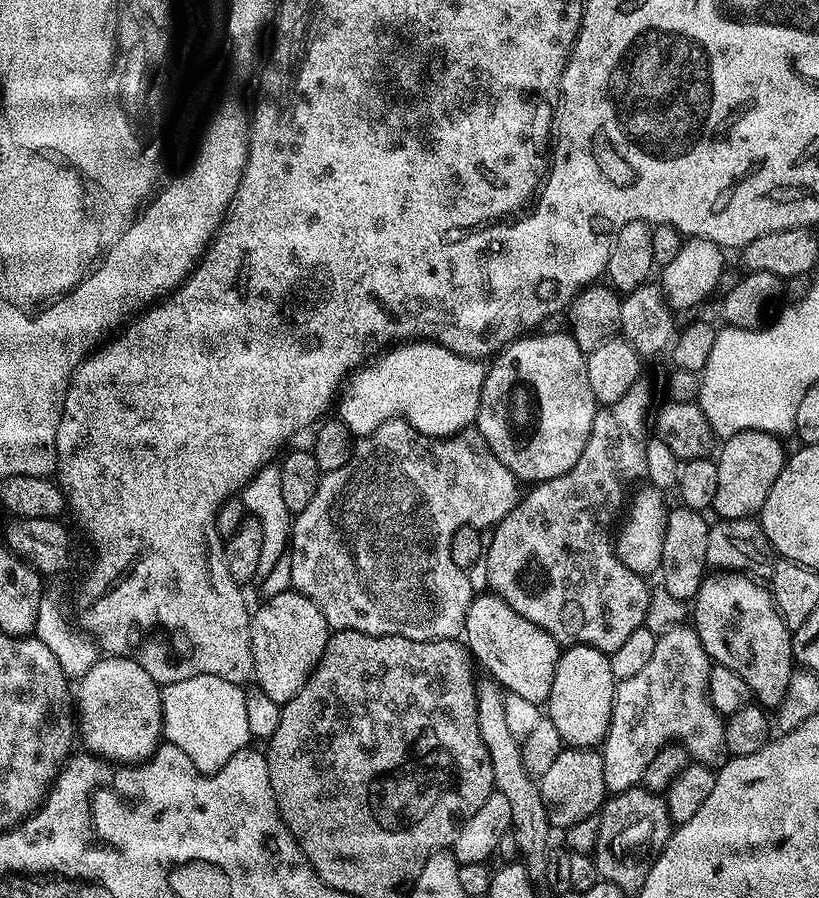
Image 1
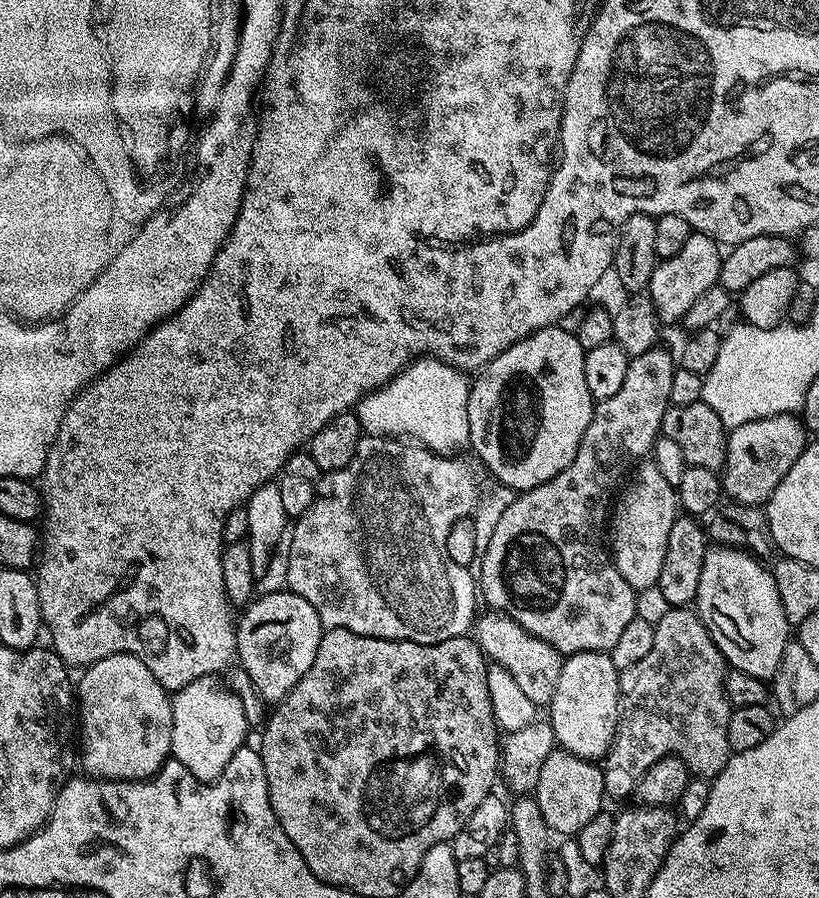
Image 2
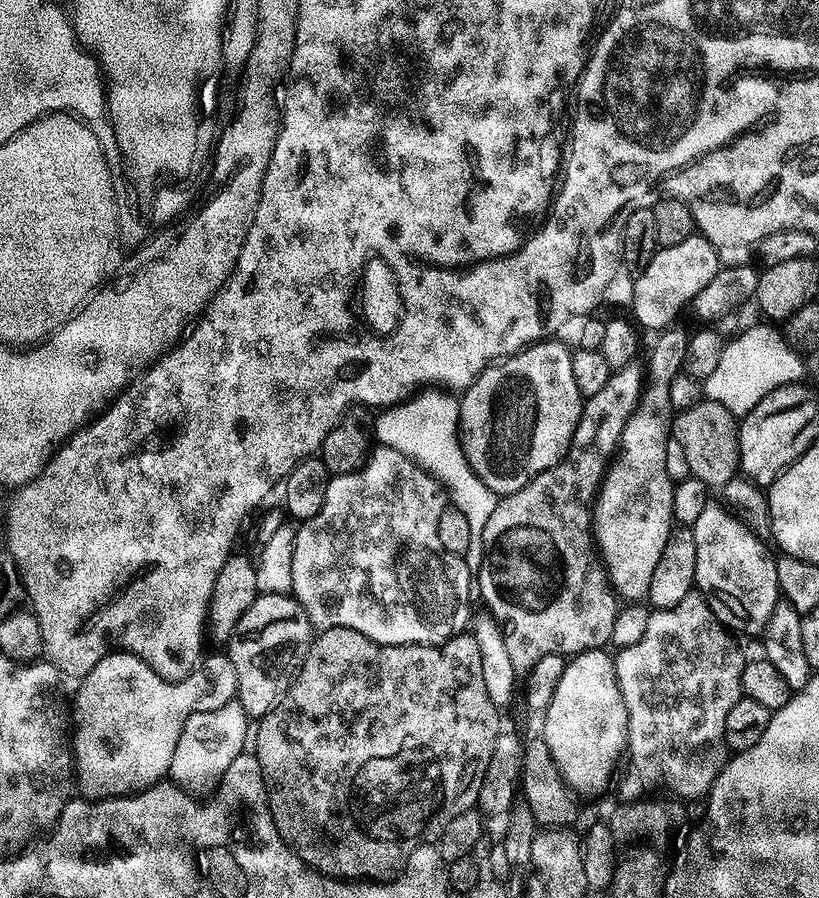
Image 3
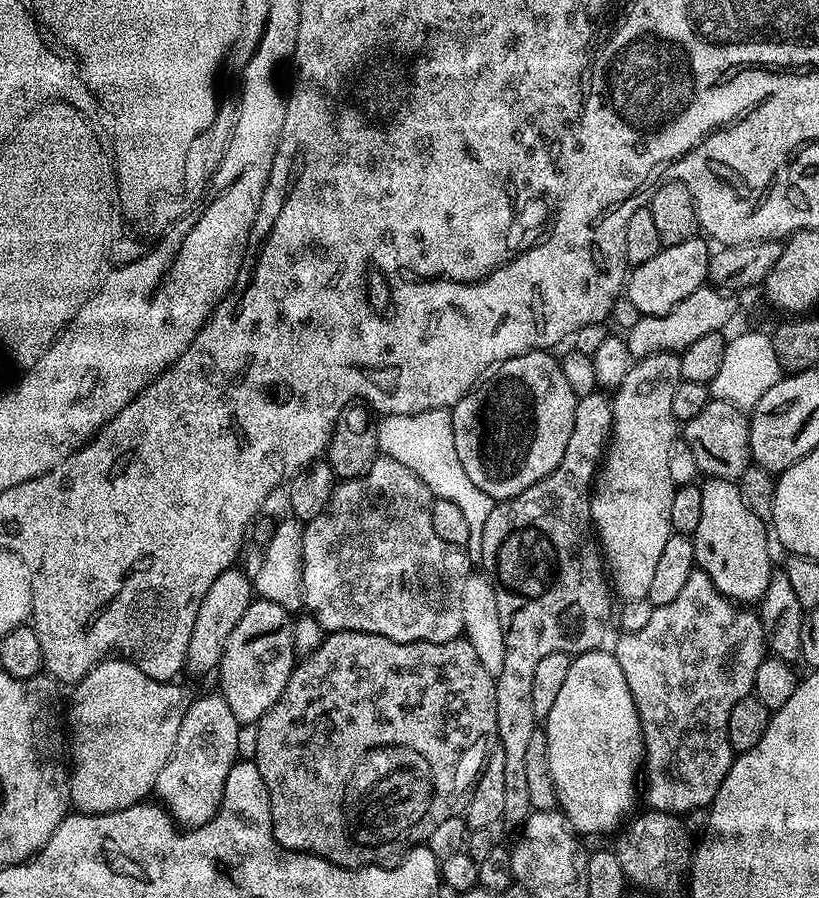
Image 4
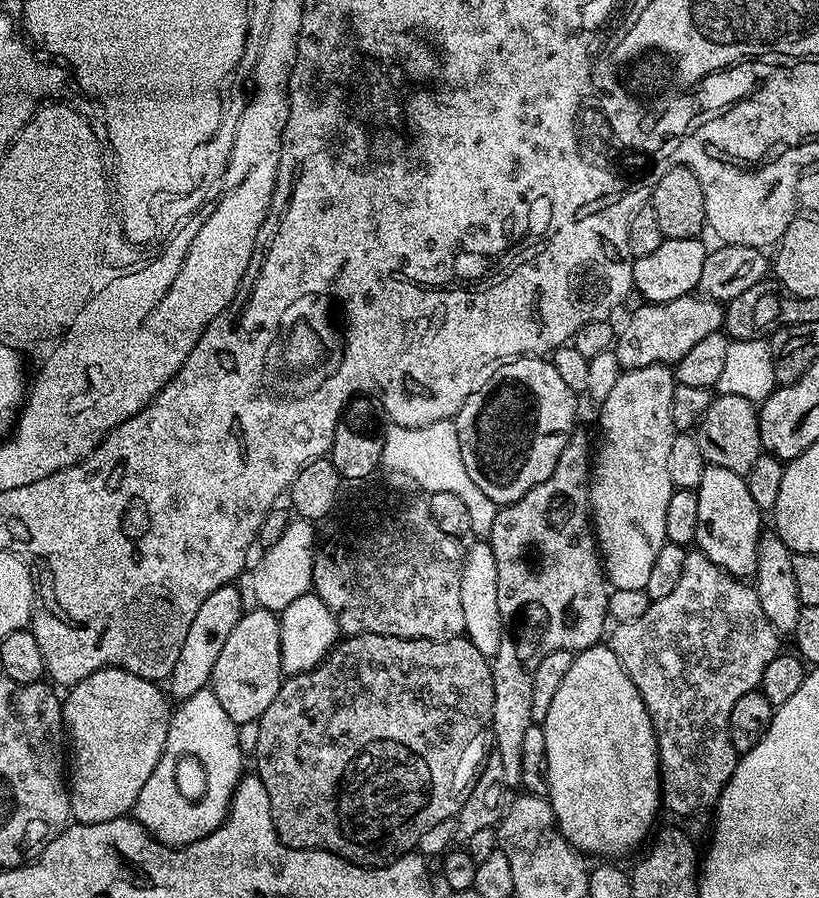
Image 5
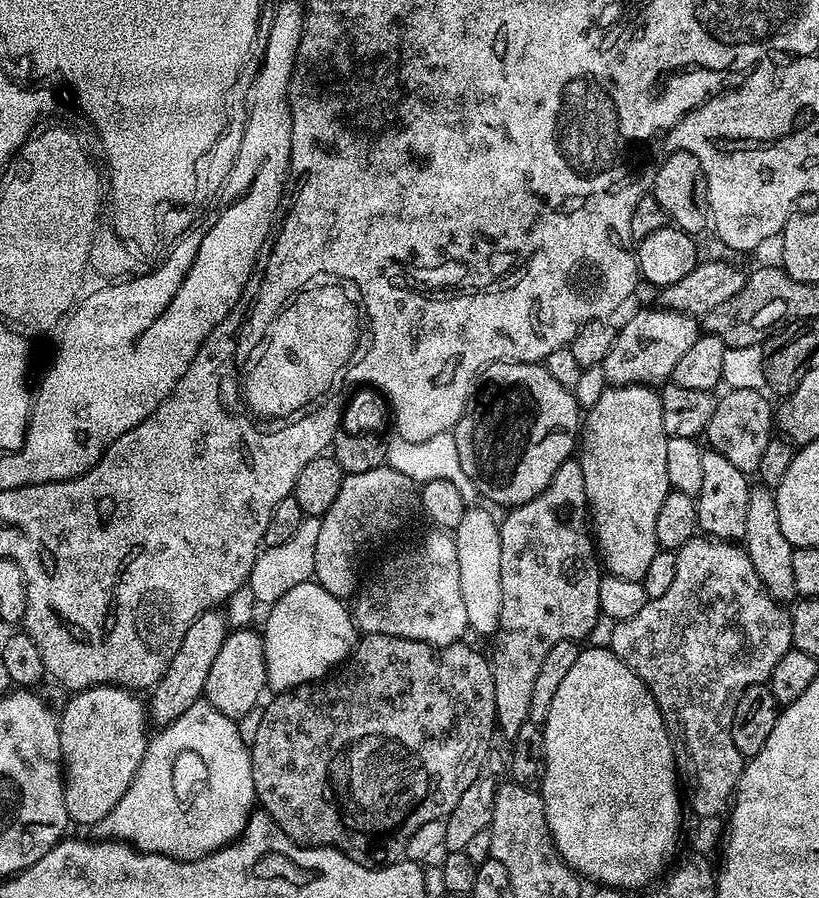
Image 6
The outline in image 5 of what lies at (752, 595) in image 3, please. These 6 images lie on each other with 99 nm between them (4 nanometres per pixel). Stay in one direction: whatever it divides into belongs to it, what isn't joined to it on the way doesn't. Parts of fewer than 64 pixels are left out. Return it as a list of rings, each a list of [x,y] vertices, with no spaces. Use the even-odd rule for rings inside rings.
[[[713,464],[705,467],[702,482],[694,490],[698,498],[698,530],[695,547],[703,552],[710,562],[737,578],[752,578],[756,575],[758,546],[762,535],[760,516],[762,510],[750,498],[748,481],[743,476]]]

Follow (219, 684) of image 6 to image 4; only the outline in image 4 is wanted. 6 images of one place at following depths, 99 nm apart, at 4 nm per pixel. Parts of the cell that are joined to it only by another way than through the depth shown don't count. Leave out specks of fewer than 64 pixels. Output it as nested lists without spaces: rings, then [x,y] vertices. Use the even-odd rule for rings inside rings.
[[[263,598],[253,599],[252,604],[242,614],[238,626],[226,638],[226,650],[222,650],[222,662],[218,669],[220,676],[219,695],[224,697],[230,714],[242,724],[255,724],[278,702],[290,674],[298,663],[296,650],[296,630],[291,611]]]

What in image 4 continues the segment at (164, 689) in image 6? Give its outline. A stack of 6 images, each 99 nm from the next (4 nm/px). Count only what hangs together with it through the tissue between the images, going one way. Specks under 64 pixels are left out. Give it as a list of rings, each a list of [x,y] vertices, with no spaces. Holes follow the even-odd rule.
[[[240,566],[222,570],[222,574],[214,578],[210,590],[206,590],[206,598],[202,598],[202,606],[198,606],[198,618],[194,618],[194,630],[190,633],[186,665],[189,673],[191,671],[215,673],[219,669],[222,650],[226,650],[226,638],[230,638],[234,626],[238,626],[238,621],[242,619],[242,614],[246,614],[253,599],[253,577],[248,572],[244,573]]]

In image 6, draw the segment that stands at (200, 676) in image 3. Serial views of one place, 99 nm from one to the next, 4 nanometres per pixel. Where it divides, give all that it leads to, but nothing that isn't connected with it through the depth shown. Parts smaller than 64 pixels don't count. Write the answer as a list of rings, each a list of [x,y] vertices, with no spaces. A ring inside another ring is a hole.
[[[114,684],[77,692],[59,713],[60,758],[64,770],[66,814],[73,825],[100,823],[126,794],[148,749],[150,717],[139,695]]]

